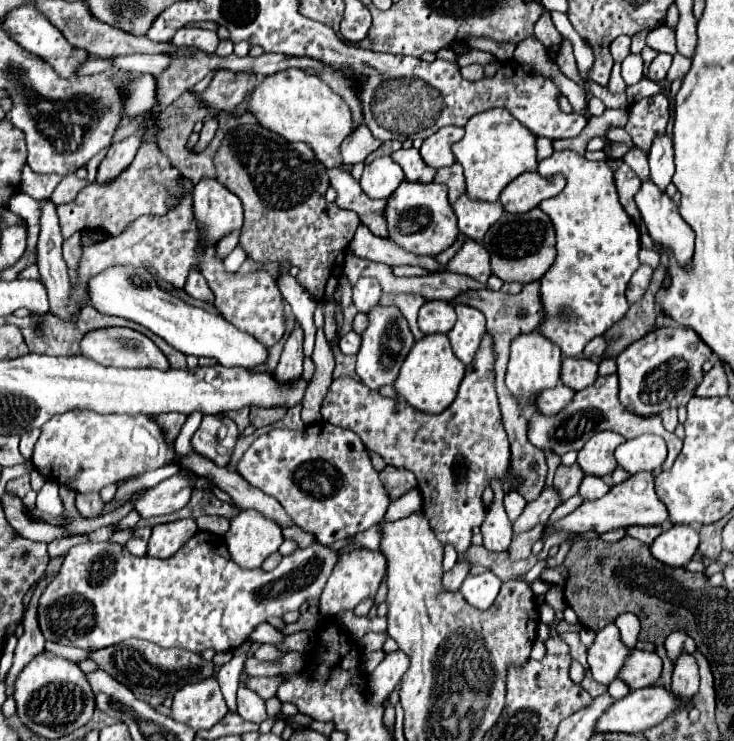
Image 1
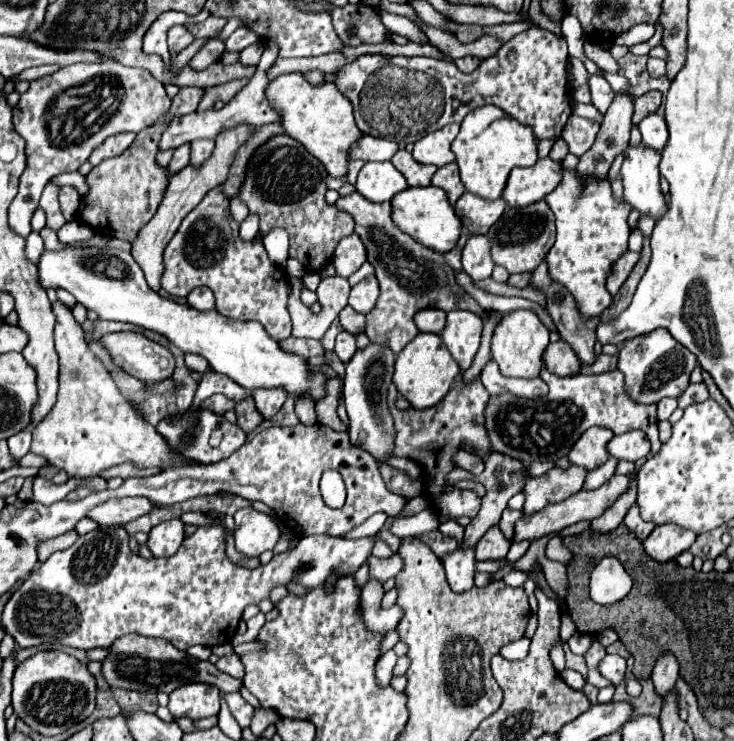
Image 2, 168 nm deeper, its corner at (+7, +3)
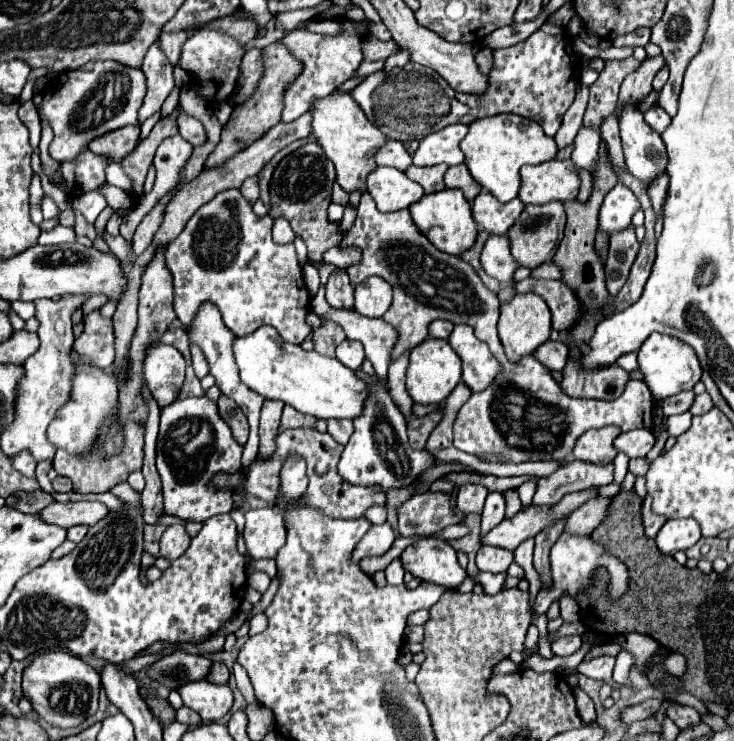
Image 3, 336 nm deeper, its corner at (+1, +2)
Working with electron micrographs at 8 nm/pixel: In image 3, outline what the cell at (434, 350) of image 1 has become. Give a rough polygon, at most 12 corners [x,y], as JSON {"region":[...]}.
{"region":[[446,340],[410,352],[406,390],[440,404],[460,382],[461,360]]}

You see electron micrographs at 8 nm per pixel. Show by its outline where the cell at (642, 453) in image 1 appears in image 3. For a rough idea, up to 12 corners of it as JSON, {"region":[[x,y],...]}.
{"region":[[650,430],[622,432],[614,448],[628,458],[644,458],[656,438]]}

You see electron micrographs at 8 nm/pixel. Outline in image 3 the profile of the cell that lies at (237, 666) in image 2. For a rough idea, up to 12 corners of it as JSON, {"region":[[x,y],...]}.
{"region":[[214,662],[208,680],[226,684],[230,668],[222,662]]}

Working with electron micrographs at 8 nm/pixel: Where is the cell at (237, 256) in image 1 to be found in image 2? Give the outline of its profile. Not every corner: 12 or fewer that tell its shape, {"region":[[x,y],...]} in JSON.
{"region":[[249,214],[240,225],[240,238],[252,240],[259,231],[259,217]]}

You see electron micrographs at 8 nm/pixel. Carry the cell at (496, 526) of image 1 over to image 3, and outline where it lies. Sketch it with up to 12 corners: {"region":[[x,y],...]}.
{"region":[[482,546],[476,566],[482,572],[506,572],[514,554]]}

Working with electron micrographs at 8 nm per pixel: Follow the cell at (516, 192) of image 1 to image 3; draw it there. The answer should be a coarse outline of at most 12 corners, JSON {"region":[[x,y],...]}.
{"region":[[572,160],[520,168],[524,204],[578,196]]}

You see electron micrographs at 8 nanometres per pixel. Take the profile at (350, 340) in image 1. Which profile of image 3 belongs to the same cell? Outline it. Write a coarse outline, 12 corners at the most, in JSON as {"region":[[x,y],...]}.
{"region":[[344,340],[336,348],[336,358],[358,370],[364,348],[358,342]]}

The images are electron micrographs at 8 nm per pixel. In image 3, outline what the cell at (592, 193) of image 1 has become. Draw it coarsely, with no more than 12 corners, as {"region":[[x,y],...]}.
{"region":[[620,182],[600,206],[598,230],[608,236],[632,222],[640,204]]}

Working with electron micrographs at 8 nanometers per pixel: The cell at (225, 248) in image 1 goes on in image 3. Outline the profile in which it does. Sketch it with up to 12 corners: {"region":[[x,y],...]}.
{"region":[[256,176],[242,184],[240,192],[254,204],[258,200]]}

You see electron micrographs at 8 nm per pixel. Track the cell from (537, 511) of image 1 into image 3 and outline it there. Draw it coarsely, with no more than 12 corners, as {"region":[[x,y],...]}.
{"region":[[570,462],[538,478],[534,506],[606,486],[612,464]]}

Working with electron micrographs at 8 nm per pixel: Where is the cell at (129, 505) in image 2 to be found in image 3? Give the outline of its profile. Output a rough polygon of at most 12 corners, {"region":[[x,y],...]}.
{"region":[[92,500],[54,502],[40,514],[50,524],[94,526],[110,508]]}

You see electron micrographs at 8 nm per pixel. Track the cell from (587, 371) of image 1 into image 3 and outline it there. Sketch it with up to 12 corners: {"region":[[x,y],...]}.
{"region":[[544,342],[534,356],[548,370],[564,370],[568,346]]}

